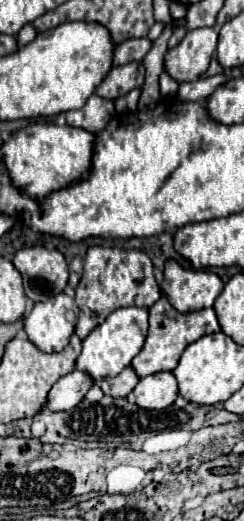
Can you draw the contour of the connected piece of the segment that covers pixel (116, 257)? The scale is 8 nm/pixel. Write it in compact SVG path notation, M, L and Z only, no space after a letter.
M89 248L85 256L85 270L79 286L75 288L75 302L83 314L75 326L75 334L83 340L93 328L97 328L113 310L123 306L151 308L161 296L159 284L153 276L153 262L145 252L119 250L119 248Z

